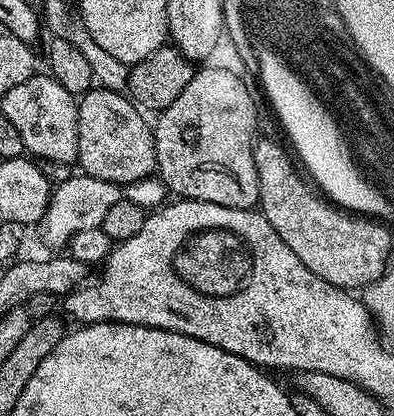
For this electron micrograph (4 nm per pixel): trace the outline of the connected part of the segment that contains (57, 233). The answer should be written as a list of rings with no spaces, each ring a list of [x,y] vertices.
[[[75,173],[70,179],[52,190],[48,209],[39,223],[39,230],[41,229],[41,235],[49,246],[64,248],[79,231],[100,227],[112,204],[126,200],[138,203],[146,209],[155,209],[164,204],[166,197],[165,185],[156,176],[145,177],[135,183],[119,186],[103,179],[95,179],[94,176]]]

